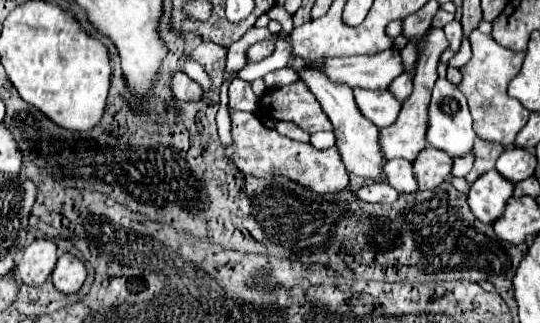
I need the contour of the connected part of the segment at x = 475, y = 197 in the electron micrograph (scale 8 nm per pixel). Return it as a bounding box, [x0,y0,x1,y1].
[467,170,513,224]

